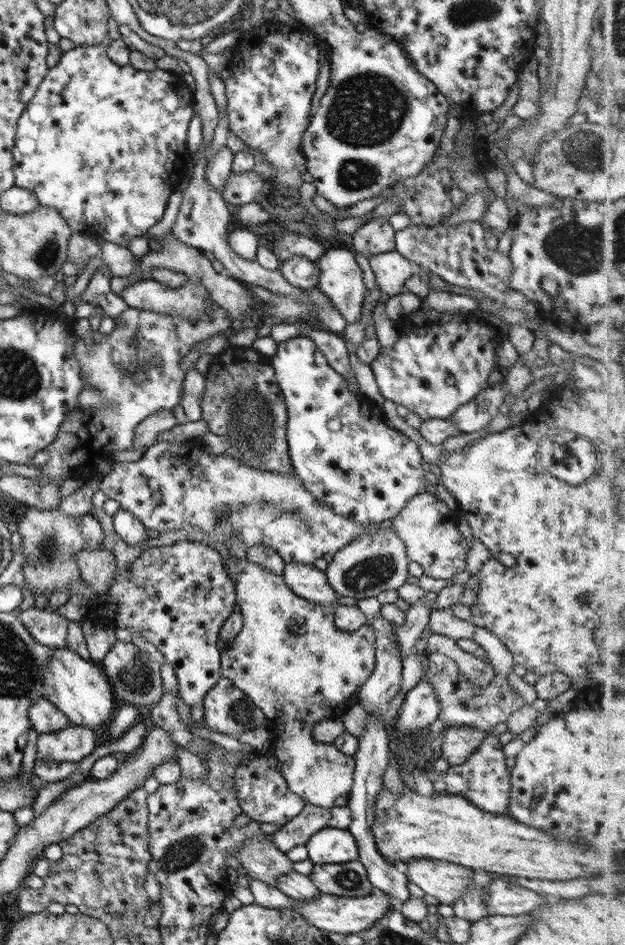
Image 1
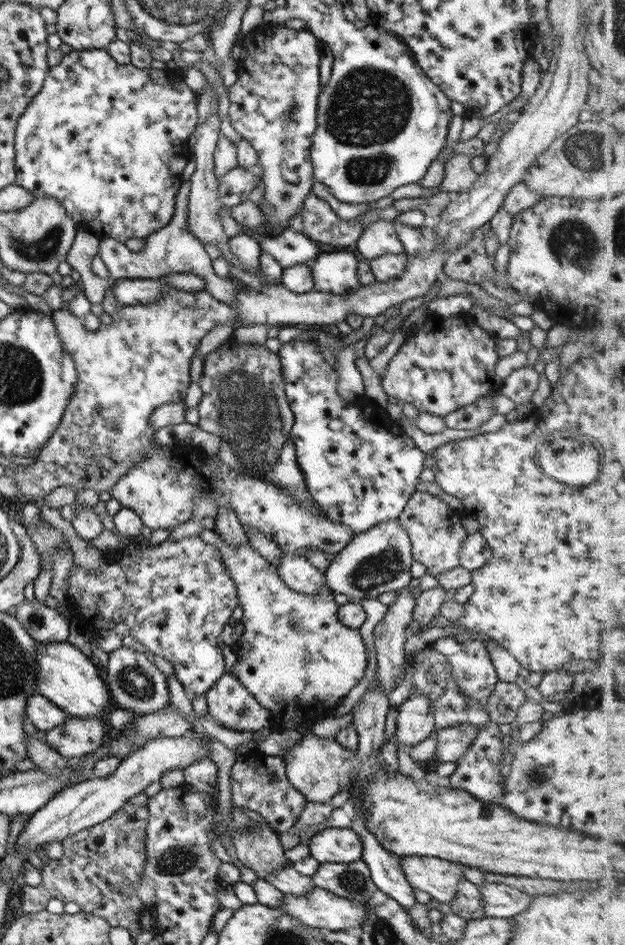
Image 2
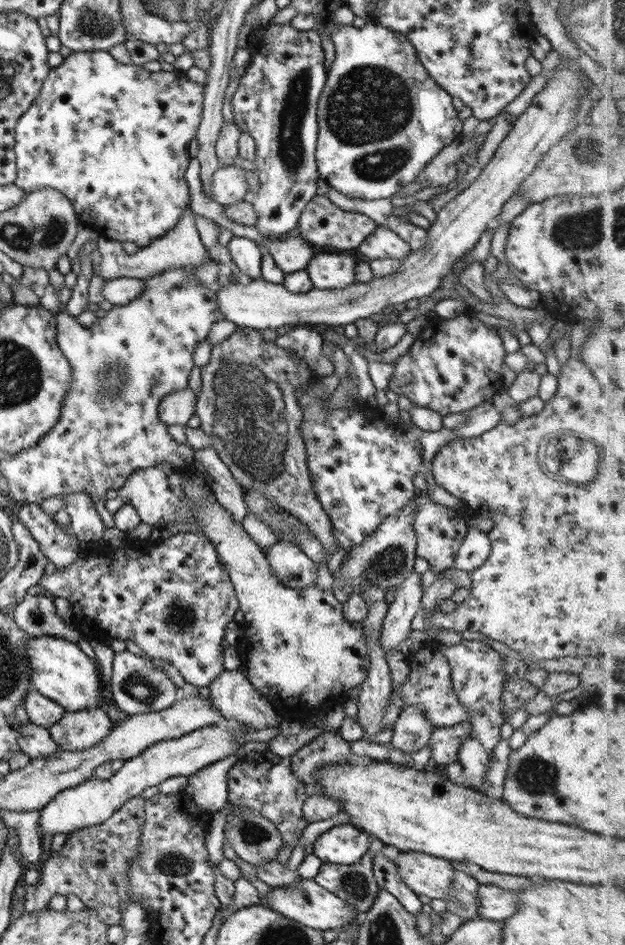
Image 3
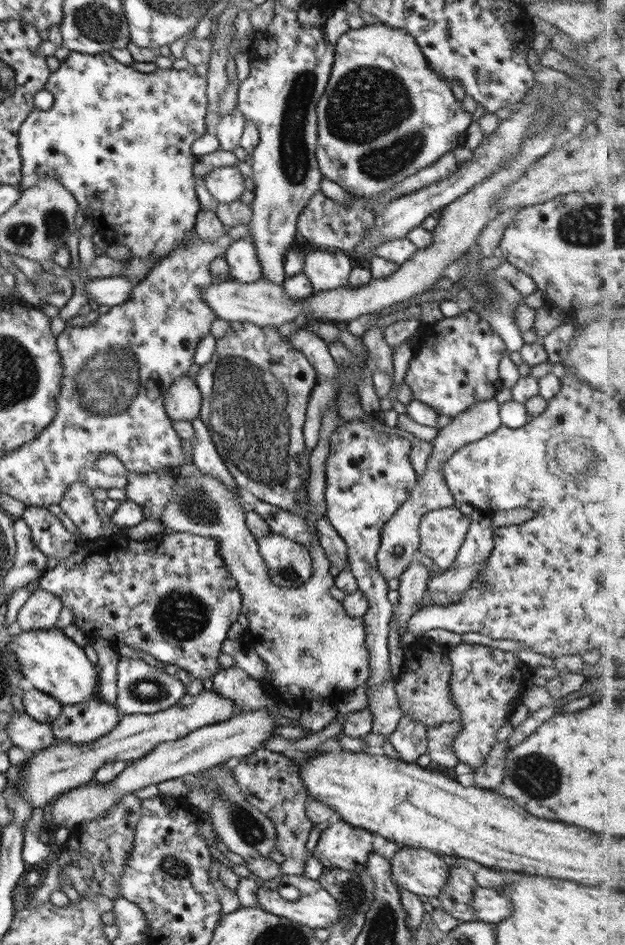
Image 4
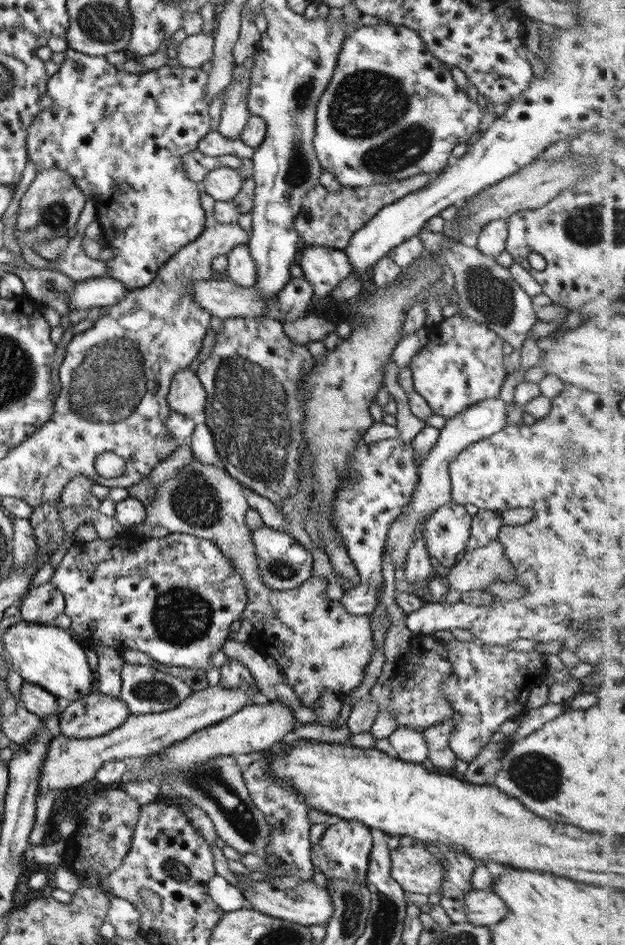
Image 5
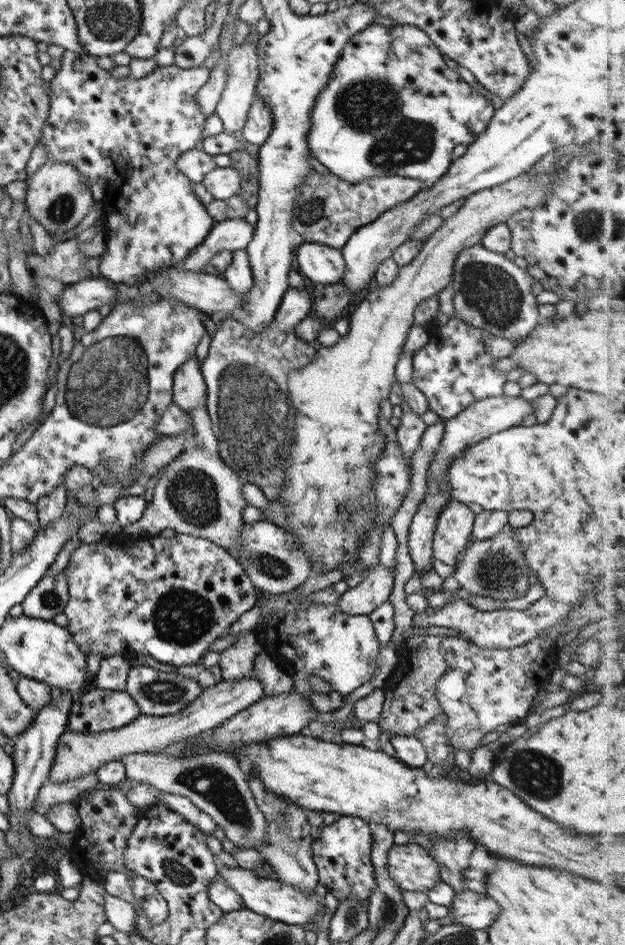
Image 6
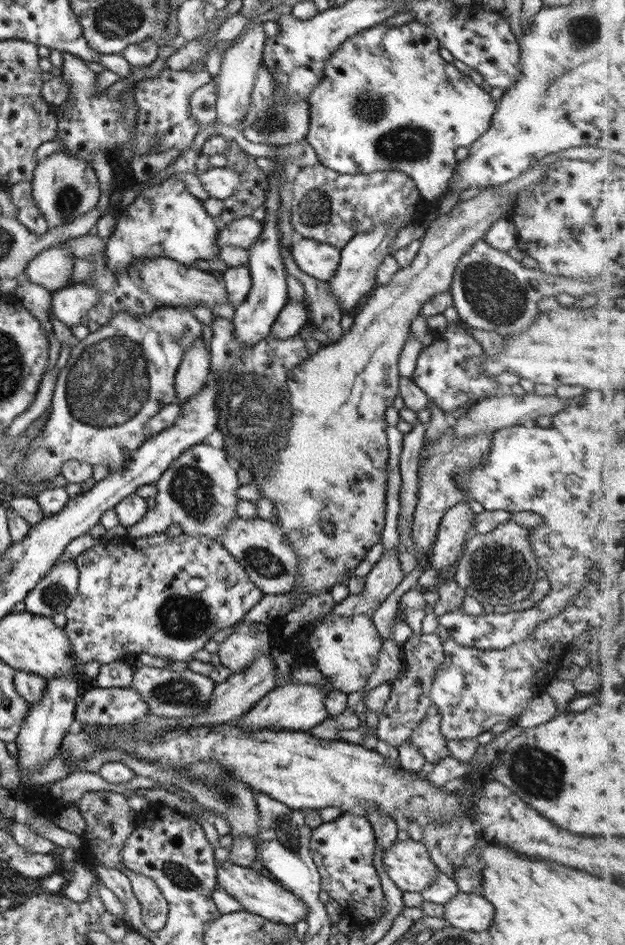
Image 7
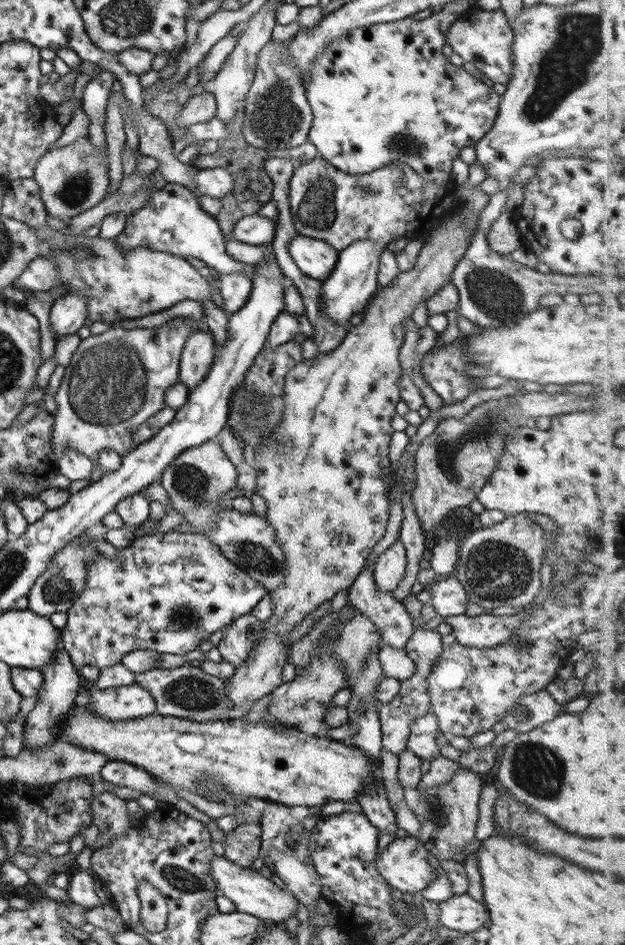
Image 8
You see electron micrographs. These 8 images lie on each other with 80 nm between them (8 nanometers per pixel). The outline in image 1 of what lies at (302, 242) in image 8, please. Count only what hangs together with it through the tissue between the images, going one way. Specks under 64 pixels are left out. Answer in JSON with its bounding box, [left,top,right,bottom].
[315,246,367,324]

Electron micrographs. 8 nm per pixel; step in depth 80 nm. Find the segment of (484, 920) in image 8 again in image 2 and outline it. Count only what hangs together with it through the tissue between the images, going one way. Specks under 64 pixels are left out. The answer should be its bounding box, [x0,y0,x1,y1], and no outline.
[478,882,531,919]

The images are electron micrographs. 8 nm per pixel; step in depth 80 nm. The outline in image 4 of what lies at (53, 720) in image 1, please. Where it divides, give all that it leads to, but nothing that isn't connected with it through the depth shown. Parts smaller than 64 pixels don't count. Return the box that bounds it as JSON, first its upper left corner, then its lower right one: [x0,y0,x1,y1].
[19,687,63,723]

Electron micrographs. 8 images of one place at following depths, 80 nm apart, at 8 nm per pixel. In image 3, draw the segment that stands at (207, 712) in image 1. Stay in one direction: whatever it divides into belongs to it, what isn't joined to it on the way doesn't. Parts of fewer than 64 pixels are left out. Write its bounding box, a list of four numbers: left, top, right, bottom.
[208,667,282,730]

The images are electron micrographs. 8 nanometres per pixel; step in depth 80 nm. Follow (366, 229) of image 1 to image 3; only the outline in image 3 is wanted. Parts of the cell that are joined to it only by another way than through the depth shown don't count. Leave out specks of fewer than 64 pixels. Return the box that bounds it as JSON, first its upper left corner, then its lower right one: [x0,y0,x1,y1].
[357,224,411,260]

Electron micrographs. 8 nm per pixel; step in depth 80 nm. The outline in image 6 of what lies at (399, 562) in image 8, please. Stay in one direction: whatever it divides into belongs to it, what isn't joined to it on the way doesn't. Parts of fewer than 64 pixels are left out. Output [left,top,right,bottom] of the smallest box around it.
[336,564,395,616]

